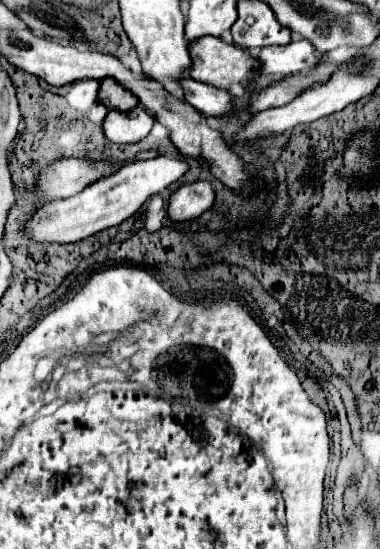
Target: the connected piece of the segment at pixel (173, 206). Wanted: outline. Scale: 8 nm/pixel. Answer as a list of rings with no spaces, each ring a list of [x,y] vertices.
[[[195,181],[179,187],[167,203],[167,217],[175,223],[197,219],[215,203],[215,189],[207,181]]]

